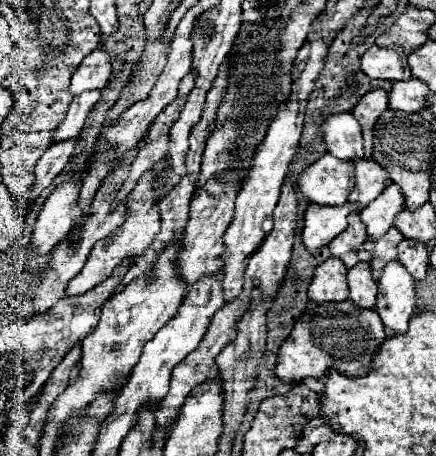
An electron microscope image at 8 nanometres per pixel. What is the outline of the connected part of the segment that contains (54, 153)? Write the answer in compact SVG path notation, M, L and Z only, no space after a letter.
M75 140L59 142L47 148L47 152L41 156L41 160L35 166L35 184L29 194L29 204L33 204L39 198L39 194L53 182L53 178L63 170L73 150L75 150Z

